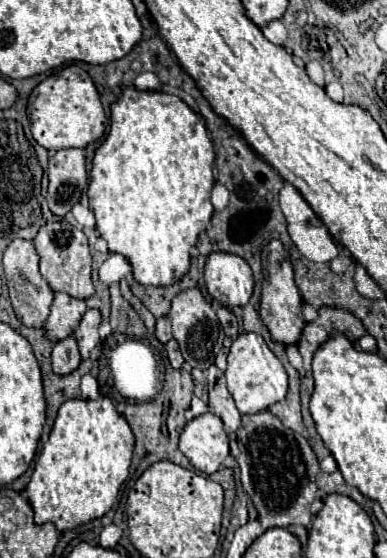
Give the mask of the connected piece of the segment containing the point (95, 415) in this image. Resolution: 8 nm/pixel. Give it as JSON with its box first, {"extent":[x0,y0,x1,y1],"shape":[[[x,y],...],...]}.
{"extent":[24,395,134,531],"shape":[[[100,395],[98,399],[68,399],[58,409],[56,421],[50,431],[50,439],[42,447],[30,483],[24,495],[30,499],[34,509],[36,523],[54,523],[58,531],[74,529],[82,523],[88,523],[96,517],[102,517],[116,501],[120,485],[126,481],[132,465],[132,447],[134,435],[122,413],[116,411],[116,405],[110,397]]]}

